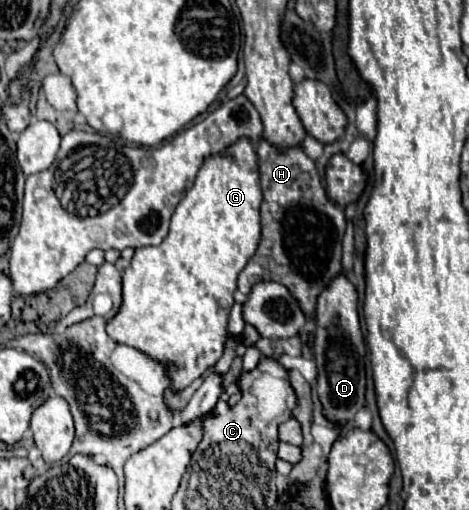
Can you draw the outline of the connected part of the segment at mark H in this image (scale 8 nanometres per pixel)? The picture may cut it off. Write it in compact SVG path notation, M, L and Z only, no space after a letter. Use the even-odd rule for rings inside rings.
M261 141L257 149L259 171L261 171L261 187L263 187L263 203L261 203L261 243L255 255L249 259L245 269L239 275L239 291L249 293L249 289L263 281L273 279L289 289L289 293L299 301L299 307L307 317L315 317L315 301L327 285L339 277L341 273L341 241L345 233L345 215L325 193L321 179L317 175L315 163L303 153L301 147L277 151L267 141Z

